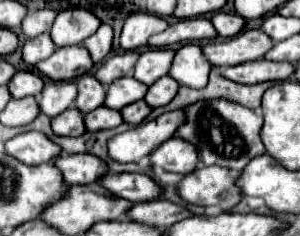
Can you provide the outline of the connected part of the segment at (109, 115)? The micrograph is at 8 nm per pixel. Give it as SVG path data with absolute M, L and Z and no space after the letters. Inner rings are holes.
M99 107L99 109L93 109L93 111L85 113L83 121L85 121L87 131L101 131L101 129L113 129L113 127L121 125L123 123L123 117L115 109Z

